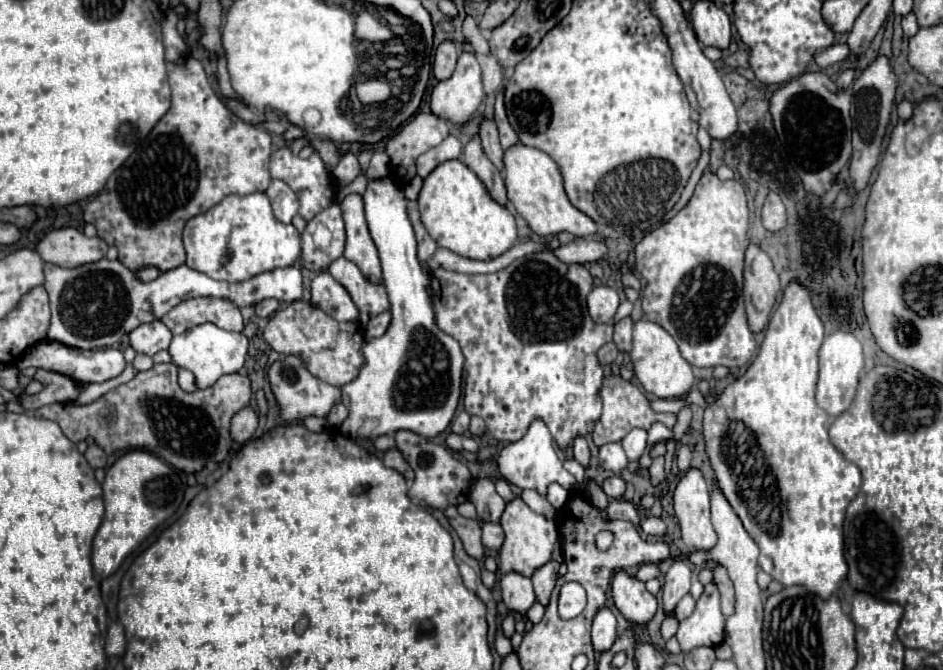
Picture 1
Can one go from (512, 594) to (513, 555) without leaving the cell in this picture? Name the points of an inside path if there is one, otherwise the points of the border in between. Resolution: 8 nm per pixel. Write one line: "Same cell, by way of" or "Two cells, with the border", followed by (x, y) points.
Two cells, with the border (503, 575), (507, 575), (507, 573), (510, 573), (511, 571), (516, 571), (521, 575), (525, 575), (525, 577), (531, 578)

